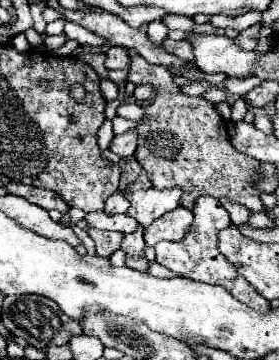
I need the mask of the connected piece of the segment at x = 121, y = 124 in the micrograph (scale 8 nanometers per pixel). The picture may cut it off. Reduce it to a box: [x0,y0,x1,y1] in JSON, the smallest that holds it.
[112,116,137,135]

